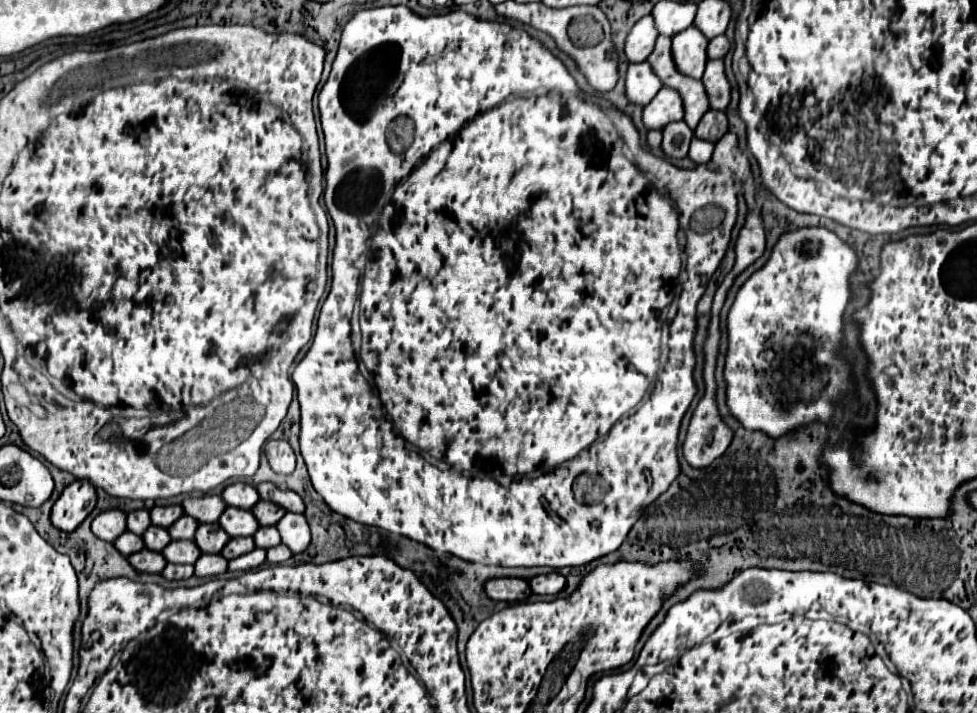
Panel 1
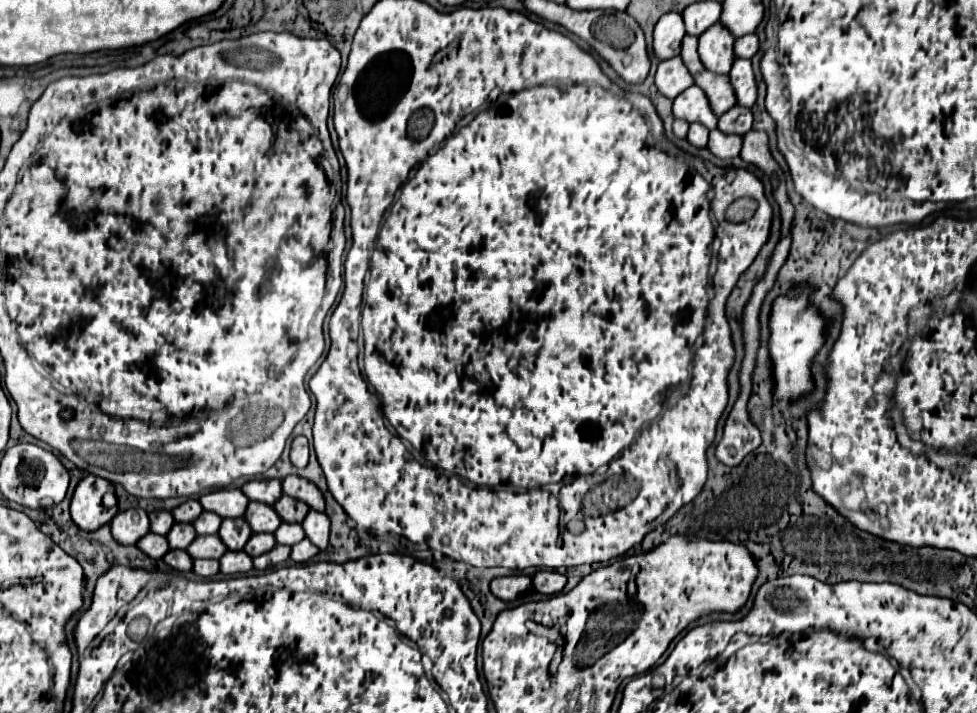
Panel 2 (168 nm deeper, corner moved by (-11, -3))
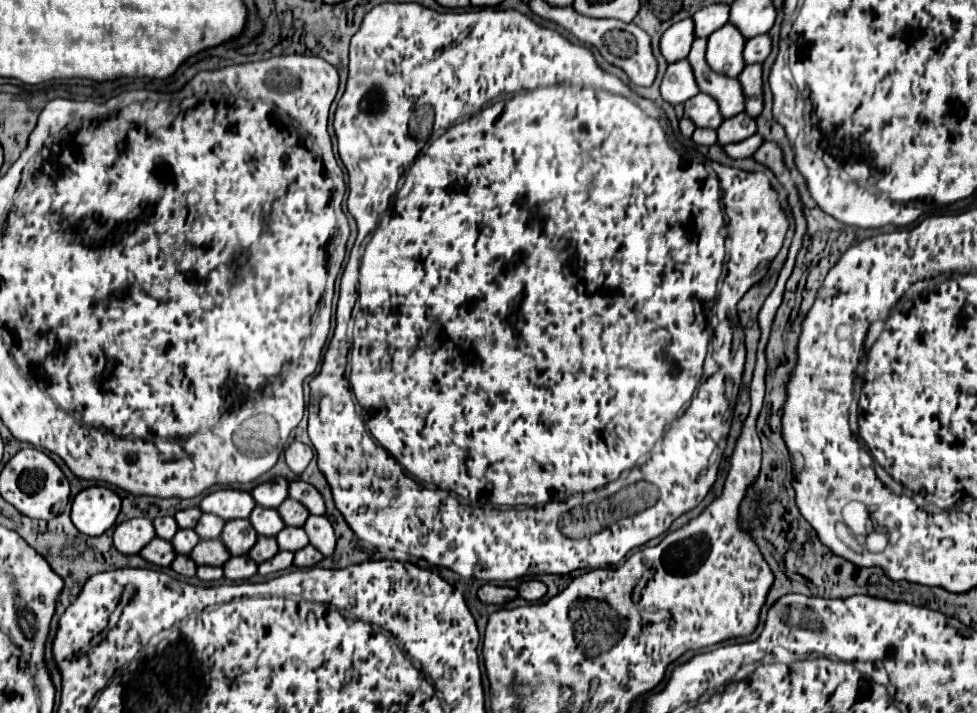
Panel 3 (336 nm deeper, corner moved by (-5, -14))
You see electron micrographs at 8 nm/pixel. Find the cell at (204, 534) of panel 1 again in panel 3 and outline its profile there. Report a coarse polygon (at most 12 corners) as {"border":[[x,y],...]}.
{"border":[[248,520],[226,522],[220,540],[232,556],[248,554],[258,534]]}

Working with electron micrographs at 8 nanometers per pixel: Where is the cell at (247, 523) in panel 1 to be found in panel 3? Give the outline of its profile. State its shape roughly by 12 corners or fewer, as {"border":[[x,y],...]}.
{"border":[[256,506],[248,520],[258,536],[276,536],[284,528],[280,514]]}

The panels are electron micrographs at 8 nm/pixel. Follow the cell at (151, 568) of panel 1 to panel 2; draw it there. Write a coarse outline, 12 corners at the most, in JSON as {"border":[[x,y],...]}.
{"border":[[170,549],[164,561],[176,571],[190,571],[194,559],[186,551]]}

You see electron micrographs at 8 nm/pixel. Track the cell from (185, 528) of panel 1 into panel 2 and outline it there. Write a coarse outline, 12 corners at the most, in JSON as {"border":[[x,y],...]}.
{"border":[[204,511],[194,521],[198,535],[218,533],[222,517]]}

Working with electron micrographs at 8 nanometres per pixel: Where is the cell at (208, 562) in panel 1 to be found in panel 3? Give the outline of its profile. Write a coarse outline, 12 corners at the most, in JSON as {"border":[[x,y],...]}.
{"border":[[232,556],[224,564],[226,580],[248,580],[258,564],[248,556]]}

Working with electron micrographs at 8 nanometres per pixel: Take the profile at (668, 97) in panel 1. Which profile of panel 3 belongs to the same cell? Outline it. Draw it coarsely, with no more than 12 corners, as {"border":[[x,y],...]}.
{"border":[[708,94],[684,102],[684,116],[696,128],[722,124],[718,104]]}

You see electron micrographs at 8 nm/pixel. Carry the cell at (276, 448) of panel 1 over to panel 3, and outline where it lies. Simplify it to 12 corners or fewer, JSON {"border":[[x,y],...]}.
{"border":[[292,442],[284,454],[294,474],[302,474],[312,460],[312,448]]}

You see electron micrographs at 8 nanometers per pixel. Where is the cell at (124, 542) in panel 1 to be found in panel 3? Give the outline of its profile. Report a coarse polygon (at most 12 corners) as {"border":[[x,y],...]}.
{"border":[[150,540],[140,556],[146,562],[164,568],[176,554],[170,542]]}

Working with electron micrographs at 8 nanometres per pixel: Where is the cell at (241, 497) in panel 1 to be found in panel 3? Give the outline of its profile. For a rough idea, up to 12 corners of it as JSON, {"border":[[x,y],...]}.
{"border":[[288,480],[258,484],[250,494],[258,506],[278,508],[288,498]]}

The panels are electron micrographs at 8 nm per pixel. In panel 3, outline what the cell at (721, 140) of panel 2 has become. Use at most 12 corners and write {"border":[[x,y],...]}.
{"border":[[762,136],[722,146],[728,158],[740,160],[756,152]]}

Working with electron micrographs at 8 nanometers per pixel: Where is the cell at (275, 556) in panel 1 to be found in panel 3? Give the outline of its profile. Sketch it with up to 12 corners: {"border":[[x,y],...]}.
{"border":[[306,546],[294,554],[296,568],[312,568],[324,556]]}

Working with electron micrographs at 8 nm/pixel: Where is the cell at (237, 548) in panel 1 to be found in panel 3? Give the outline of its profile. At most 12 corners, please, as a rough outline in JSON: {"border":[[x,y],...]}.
{"border":[[266,536],[248,552],[256,564],[278,552],[276,538]]}

